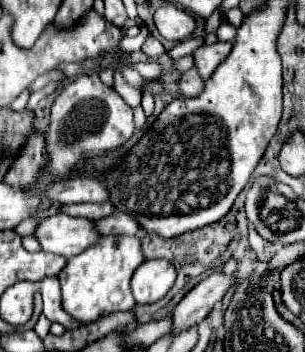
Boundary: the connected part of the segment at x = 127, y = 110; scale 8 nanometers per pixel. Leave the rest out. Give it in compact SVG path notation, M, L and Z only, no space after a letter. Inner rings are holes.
M97 72L81 74L67 82L51 106L51 124L47 130L45 170L53 176L69 174L79 162L105 156L121 148L133 136L133 110L131 106L109 86L99 80Z

